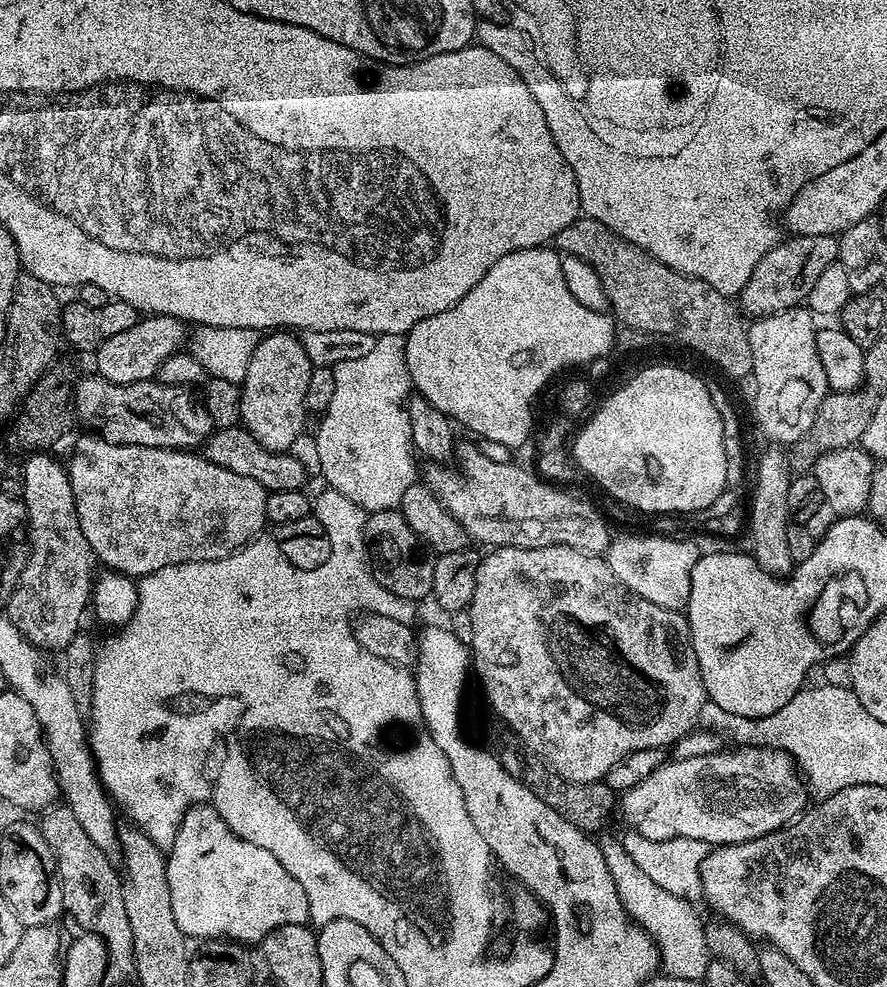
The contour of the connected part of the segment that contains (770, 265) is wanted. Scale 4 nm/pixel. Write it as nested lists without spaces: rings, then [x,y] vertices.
[[[818,234],[781,239],[779,244],[775,244],[764,255],[762,262],[754,266],[754,274],[750,274],[746,286],[739,294],[738,304],[743,315],[759,318],[801,307],[807,301],[810,290],[814,290],[814,282],[818,282],[819,276],[825,272],[826,266],[837,263],[839,258],[840,241],[834,236]]]

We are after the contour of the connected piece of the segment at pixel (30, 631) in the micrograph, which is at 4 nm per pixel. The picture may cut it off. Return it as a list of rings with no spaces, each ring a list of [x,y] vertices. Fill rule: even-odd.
[[[38,451],[35,454],[27,457],[28,461],[22,464],[22,475],[24,477],[24,494],[23,502],[24,509],[28,515],[28,561],[20,575],[18,586],[12,592],[12,597],[8,599],[6,605],[6,615],[10,622],[14,622],[14,626],[18,626],[18,630],[22,630],[22,634],[32,643],[35,648],[47,650],[49,653],[59,653],[67,644],[73,640],[81,631],[80,623],[84,620],[84,611],[87,613],[90,608],[90,601],[92,599],[92,589],[94,587],[94,575],[92,576],[92,564],[94,565],[94,557],[92,555],[92,547],[90,542],[86,542],[86,534],[82,534],[82,526],[78,522],[78,514],[74,506],[74,490],[70,486],[70,478],[68,477],[68,469],[63,463],[59,464],[54,457],[48,456],[47,451]]]

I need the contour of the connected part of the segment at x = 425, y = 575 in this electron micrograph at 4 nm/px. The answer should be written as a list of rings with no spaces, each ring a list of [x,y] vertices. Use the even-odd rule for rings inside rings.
[[[391,508],[381,512],[373,512],[364,524],[364,542],[368,546],[368,558],[372,573],[386,586],[386,590],[394,590],[398,598],[406,598],[413,602],[428,600],[434,586],[433,553],[427,544],[422,543],[418,534],[410,530],[410,522],[399,510]]]

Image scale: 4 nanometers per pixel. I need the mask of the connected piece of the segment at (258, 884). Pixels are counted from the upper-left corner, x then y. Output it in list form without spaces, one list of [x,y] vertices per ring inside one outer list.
[[[198,804],[185,812],[176,831],[174,846],[167,849],[166,859],[170,906],[174,906],[174,922],[178,922],[185,937],[201,936],[204,942],[226,940],[252,946],[282,926],[309,923],[306,890],[298,886],[298,878],[294,878],[270,850],[262,850],[262,846],[238,838],[224,819],[206,804]]]

